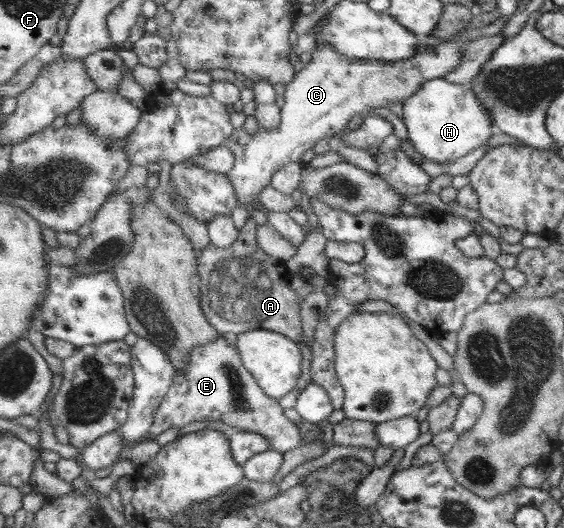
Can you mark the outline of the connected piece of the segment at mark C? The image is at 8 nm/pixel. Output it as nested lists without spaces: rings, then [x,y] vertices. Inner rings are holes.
[[[469,42],[445,43],[437,47],[420,49],[409,60],[397,62],[378,62],[371,60],[351,60],[336,53],[330,46],[321,46],[313,51],[314,58],[310,63],[301,66],[293,83],[286,86],[286,100],[282,108],[283,123],[277,129],[265,129],[260,127],[255,133],[248,133],[246,129],[236,130],[233,137],[227,141],[227,145],[237,154],[236,165],[229,173],[231,180],[238,192],[240,205],[256,208],[261,203],[260,194],[269,184],[273,183],[273,176],[280,172],[289,163],[299,163],[305,157],[305,153],[312,151],[313,147],[331,136],[343,134],[349,127],[349,121],[355,115],[365,117],[371,108],[388,107],[389,102],[401,102],[409,95],[421,88],[426,81],[445,77],[446,73],[452,71],[460,62],[462,52]]]

